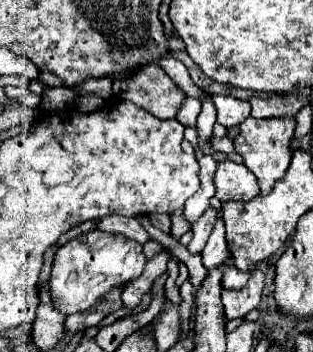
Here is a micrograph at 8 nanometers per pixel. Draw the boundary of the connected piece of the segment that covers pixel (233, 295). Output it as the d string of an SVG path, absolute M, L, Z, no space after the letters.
M254 270L252 278L248 280L248 284L244 288L240 288L240 290L224 290L222 292L222 304L226 308L226 318L234 320L234 318L246 316L250 310L258 308L262 288L264 288L264 272Z

